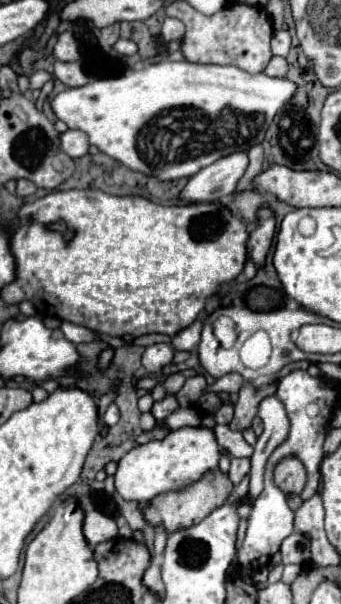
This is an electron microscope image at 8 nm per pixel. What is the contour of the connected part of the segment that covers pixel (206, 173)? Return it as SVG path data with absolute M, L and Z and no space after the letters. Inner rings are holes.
M232 153L192 175L180 193L182 201L218 201L234 193L248 165L246 153Z

